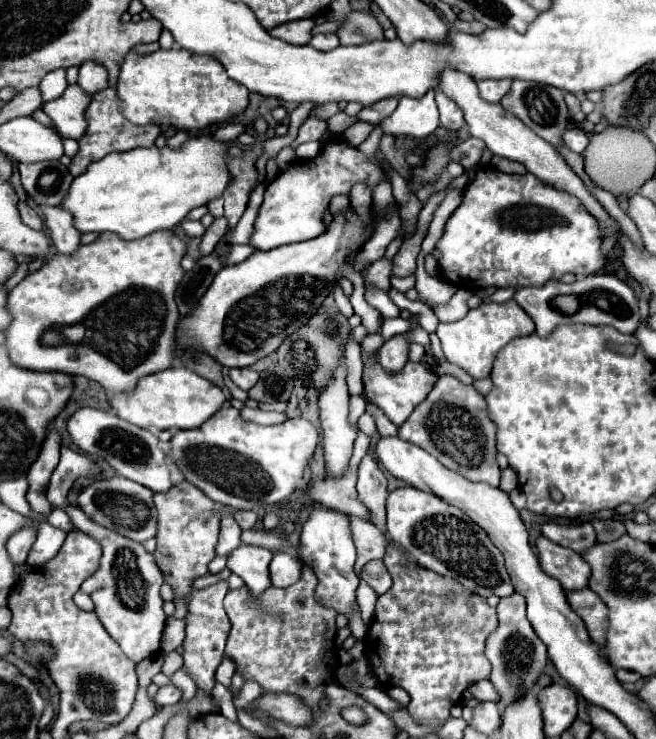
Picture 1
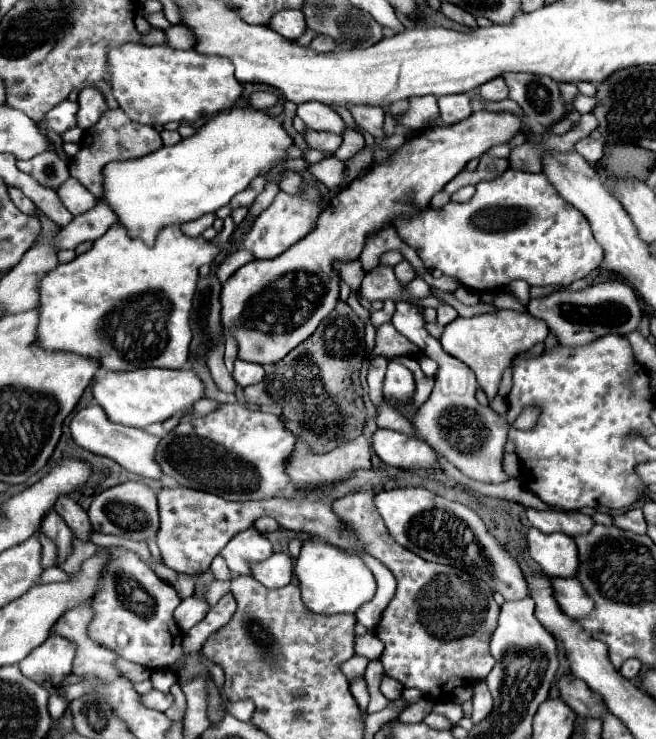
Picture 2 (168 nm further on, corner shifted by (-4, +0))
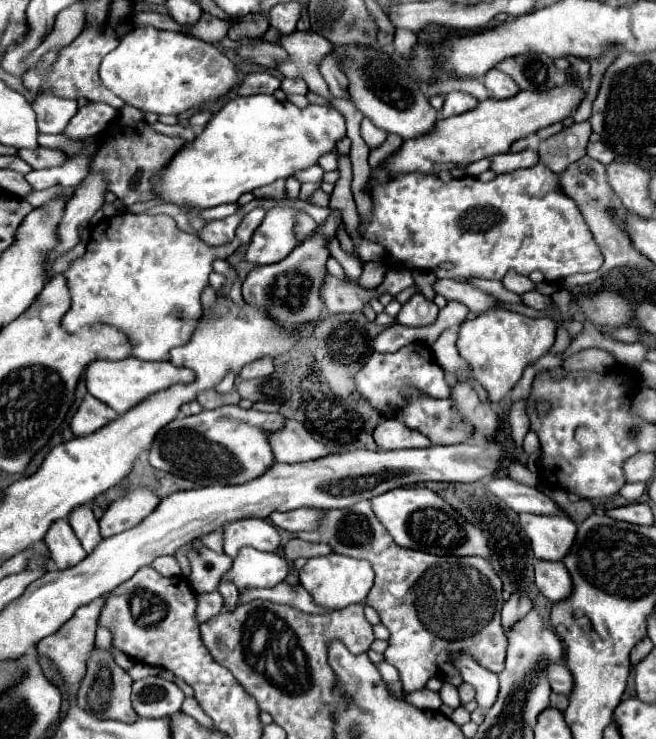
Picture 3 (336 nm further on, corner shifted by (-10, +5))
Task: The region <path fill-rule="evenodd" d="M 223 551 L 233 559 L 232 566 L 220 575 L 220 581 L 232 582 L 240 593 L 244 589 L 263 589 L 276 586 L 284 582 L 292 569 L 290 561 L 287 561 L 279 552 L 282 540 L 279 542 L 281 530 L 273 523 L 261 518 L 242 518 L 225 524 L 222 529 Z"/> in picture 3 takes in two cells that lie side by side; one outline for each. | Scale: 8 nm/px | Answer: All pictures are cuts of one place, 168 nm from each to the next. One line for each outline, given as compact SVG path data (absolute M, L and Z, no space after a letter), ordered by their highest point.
M242 518L225 524L222 529L223 551L231 559L243 547L256 548L263 552L279 552L281 530L273 523L261 518Z
M243 547L235 556L231 568L220 575L220 581L232 582L240 593L244 589L263 589L284 582L292 569L281 552L263 552Z

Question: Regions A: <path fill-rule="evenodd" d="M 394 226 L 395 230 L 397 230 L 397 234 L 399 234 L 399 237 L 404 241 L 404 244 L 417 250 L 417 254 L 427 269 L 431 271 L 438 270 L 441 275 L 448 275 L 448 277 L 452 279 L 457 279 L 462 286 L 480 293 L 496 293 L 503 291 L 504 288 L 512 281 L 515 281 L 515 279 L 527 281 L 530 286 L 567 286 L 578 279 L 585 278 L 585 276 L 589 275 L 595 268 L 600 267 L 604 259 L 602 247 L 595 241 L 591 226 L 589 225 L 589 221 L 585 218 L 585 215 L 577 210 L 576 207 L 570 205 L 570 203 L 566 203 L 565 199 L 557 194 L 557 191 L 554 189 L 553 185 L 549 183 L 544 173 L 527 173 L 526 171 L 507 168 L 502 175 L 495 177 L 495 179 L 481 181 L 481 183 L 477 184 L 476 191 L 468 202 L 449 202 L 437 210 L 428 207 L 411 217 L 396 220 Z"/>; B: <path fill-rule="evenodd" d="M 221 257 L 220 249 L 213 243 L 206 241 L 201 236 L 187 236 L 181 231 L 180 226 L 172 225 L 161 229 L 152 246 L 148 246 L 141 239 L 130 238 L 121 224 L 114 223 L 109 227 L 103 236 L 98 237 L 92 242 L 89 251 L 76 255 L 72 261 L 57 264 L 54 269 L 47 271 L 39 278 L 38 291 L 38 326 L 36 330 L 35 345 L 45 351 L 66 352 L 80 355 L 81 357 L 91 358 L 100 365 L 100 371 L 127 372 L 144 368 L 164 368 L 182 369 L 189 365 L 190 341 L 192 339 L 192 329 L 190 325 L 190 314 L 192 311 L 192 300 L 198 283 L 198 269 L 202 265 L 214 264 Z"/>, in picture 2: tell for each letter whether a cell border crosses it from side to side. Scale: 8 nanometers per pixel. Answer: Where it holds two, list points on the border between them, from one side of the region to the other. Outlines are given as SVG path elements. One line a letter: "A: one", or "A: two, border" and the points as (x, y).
A: one
B: one

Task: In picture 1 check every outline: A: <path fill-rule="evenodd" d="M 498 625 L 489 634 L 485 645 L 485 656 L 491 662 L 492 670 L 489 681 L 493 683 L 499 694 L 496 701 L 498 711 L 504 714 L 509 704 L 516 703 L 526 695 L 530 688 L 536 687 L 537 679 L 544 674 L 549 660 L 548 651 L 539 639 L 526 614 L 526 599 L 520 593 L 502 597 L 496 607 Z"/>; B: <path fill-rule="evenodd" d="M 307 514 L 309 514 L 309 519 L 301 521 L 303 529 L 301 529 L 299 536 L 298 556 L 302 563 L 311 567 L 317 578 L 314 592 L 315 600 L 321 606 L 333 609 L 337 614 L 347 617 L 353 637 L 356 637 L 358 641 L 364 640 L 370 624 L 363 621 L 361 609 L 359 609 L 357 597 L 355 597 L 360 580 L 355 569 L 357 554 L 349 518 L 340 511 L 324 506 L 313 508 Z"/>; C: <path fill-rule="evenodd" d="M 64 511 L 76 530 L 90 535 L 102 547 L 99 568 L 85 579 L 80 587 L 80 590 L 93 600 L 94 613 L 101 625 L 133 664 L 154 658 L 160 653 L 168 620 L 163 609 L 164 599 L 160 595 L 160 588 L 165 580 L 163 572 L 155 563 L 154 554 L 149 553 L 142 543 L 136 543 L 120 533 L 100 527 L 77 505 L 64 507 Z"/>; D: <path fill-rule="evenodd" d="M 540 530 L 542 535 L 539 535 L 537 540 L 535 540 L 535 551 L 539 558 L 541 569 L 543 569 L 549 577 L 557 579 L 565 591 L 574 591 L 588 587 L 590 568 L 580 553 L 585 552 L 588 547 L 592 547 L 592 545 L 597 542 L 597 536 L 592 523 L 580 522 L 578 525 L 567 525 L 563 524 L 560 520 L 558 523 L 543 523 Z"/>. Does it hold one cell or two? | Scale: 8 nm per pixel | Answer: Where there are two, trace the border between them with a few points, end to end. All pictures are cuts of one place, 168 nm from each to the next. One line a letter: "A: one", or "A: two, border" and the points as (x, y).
A: one
B: one
C: one
D: two, border (542, 535), (562, 546), (571, 548), (579, 554)

